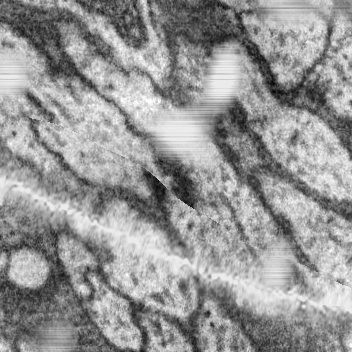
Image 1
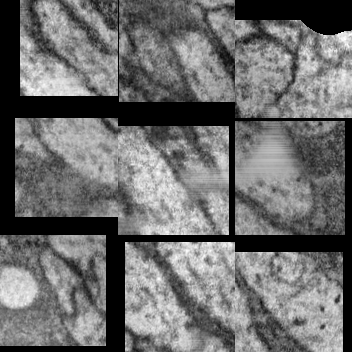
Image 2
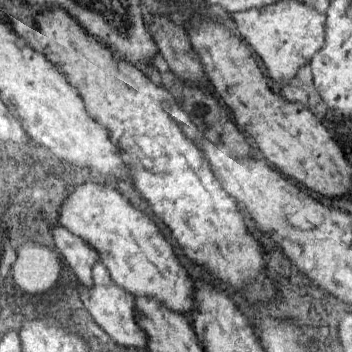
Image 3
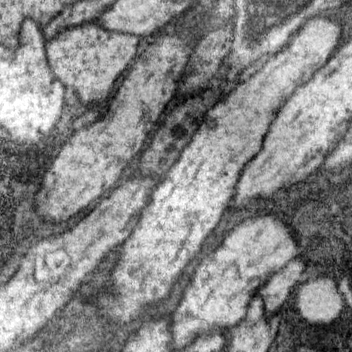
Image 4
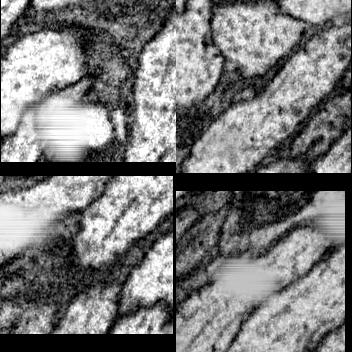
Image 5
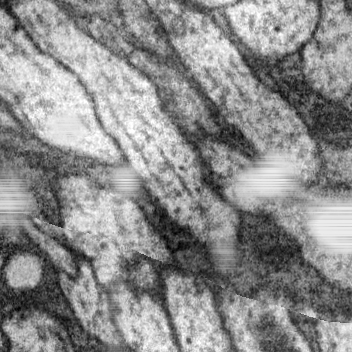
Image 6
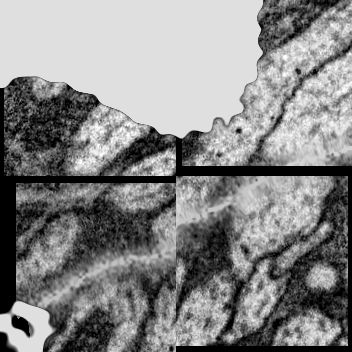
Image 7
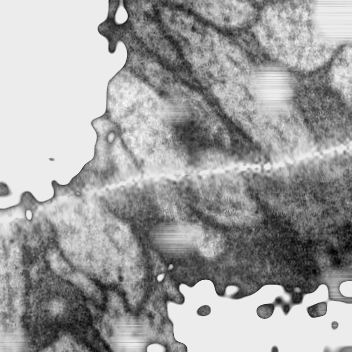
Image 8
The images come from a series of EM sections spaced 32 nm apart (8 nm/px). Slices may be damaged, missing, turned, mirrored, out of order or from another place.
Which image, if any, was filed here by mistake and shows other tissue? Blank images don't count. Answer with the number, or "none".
none

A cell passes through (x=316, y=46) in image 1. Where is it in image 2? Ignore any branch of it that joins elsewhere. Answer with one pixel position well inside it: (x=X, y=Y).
(x=254, y=73)

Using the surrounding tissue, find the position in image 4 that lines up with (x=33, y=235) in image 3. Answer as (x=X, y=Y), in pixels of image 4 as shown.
(x=320, y=268)

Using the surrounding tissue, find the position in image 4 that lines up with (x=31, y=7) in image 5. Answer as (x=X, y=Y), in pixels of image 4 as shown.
(x=239, y=192)

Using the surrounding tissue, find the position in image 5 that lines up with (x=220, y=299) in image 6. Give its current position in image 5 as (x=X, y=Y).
(x=63, y=302)

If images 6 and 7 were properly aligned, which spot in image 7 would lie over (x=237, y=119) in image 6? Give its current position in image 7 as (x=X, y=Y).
(x=138, y=132)

